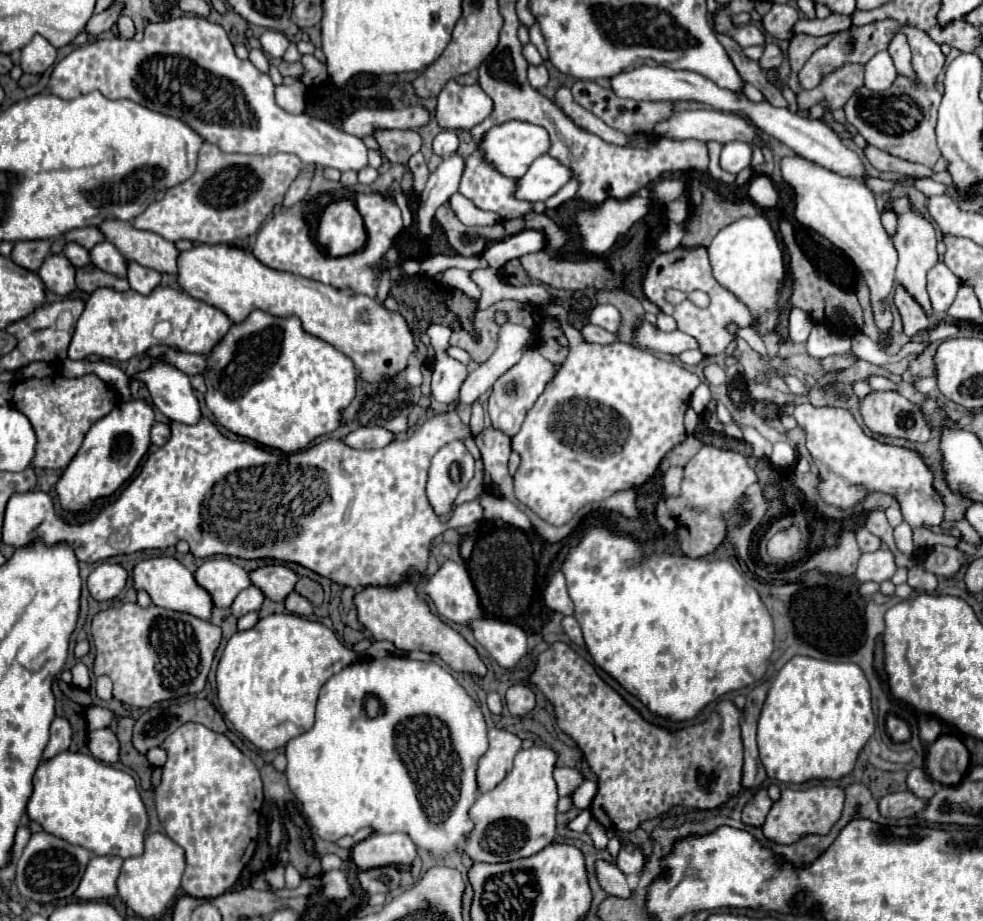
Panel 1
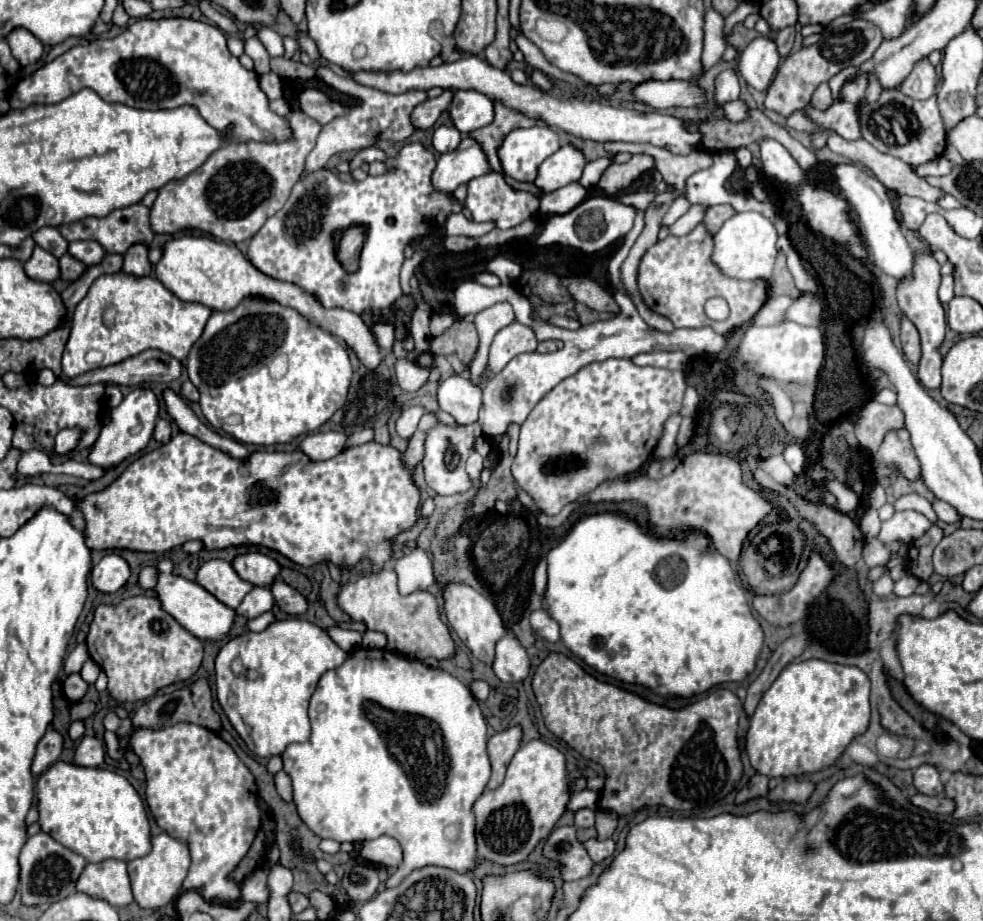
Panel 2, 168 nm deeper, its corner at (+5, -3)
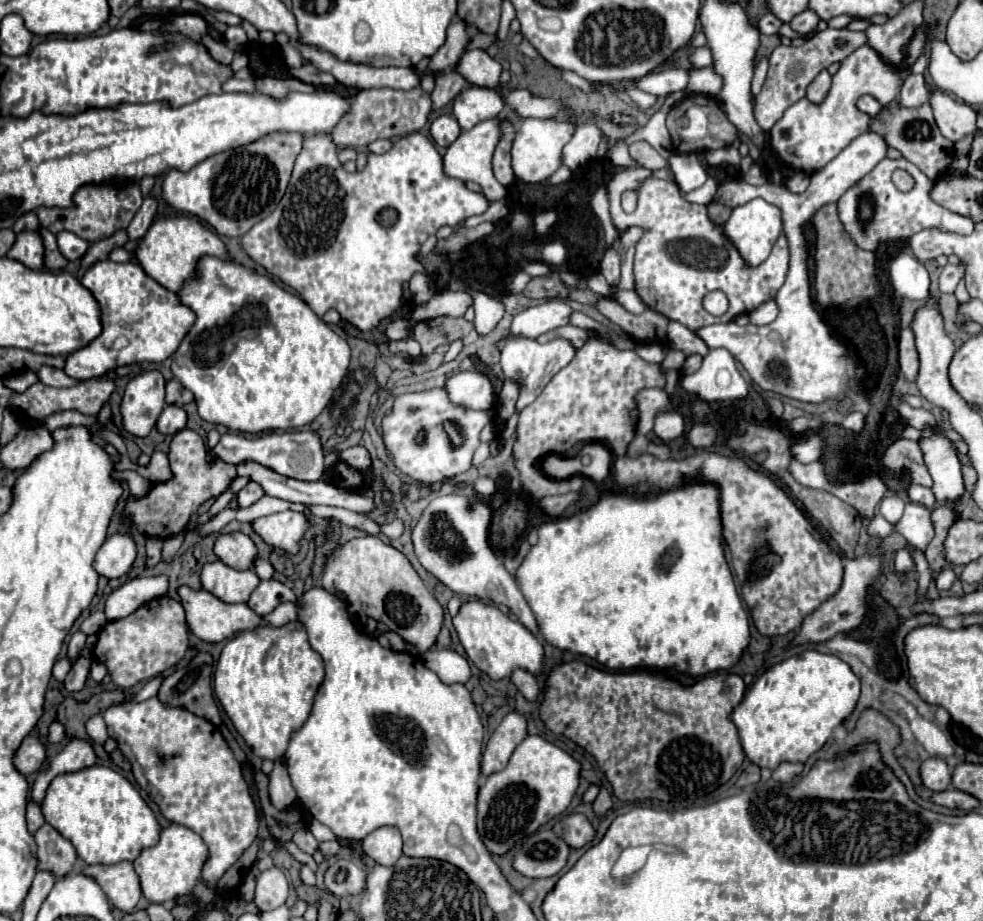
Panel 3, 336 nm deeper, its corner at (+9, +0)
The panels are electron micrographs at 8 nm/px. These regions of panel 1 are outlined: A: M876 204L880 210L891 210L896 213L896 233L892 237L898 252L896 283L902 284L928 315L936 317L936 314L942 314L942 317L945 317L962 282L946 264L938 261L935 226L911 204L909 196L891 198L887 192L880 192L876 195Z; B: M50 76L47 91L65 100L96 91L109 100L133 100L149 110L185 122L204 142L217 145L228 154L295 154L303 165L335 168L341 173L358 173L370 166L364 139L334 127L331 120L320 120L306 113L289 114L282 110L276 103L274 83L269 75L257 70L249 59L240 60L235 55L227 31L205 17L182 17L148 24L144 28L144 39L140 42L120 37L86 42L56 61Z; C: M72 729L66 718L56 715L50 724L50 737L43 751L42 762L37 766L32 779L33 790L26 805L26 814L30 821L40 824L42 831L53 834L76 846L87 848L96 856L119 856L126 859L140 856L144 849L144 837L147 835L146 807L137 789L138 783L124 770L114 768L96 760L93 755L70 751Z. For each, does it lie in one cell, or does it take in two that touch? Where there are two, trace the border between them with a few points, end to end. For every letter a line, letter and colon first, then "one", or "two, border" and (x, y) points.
A: two, border (938, 261), (925, 276), (925, 289), (933, 315)
B: one
C: two, border (69, 749), (64, 749), (51, 757), (42, 759)

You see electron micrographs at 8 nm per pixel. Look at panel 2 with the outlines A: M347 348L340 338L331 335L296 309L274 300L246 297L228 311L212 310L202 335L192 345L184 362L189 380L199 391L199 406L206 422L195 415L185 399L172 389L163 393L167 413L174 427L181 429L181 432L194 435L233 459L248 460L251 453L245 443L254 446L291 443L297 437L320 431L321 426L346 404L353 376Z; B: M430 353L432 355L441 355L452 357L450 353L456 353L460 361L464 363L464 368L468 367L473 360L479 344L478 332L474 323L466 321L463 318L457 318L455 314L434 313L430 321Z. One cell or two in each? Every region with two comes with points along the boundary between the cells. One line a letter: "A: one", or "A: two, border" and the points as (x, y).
A: two, border (205, 423), (224, 434), (243, 444)
B: two, border (457, 318), (439, 334), (431, 336)

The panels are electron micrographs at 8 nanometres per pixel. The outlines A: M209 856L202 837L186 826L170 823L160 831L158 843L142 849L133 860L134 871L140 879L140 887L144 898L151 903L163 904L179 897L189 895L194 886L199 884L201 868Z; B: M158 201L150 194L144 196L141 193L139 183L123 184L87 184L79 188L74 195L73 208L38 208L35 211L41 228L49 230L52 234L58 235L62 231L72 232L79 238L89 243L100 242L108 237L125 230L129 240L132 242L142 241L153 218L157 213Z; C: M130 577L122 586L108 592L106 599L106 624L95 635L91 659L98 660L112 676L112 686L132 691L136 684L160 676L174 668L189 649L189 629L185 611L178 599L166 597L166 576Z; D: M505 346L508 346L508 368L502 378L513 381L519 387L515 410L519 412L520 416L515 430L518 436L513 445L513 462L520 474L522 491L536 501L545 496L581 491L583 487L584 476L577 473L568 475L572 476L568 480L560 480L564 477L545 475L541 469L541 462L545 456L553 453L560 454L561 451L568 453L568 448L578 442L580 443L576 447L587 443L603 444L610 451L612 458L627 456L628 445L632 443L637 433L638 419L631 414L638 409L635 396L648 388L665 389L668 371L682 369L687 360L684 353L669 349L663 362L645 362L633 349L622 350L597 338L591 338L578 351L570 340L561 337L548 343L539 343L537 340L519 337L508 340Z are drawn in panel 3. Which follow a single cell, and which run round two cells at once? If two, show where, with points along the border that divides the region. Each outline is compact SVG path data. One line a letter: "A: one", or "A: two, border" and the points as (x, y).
A: one
B: two, border (145, 196), (139, 209), (125, 229)
C: two, border (164, 595), (145, 601), (124, 617), (107, 621)
D: two, border (576, 350), (569, 362), (545, 384), (543, 390), (519, 413)

